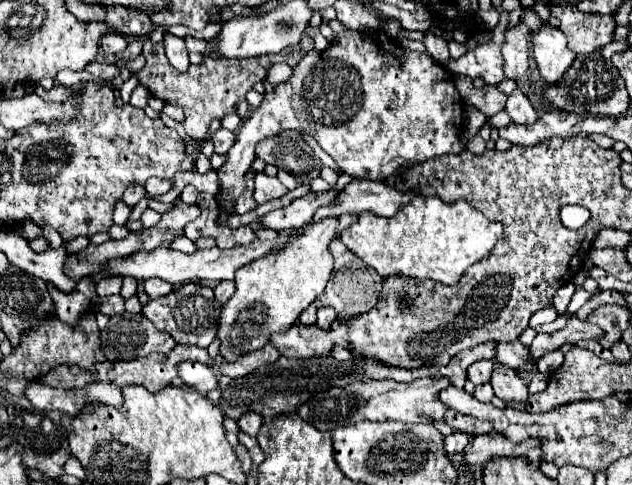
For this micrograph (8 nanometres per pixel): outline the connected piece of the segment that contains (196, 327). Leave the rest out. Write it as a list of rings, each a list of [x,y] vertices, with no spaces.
[[[189,282],[189,284],[179,286],[177,290],[173,290],[167,296],[149,300],[143,306],[143,316],[149,318],[159,330],[169,332],[177,344],[193,344],[199,348],[207,348],[215,338],[215,328],[219,328],[221,310],[223,310],[223,304],[219,304],[219,300],[215,300],[213,288]]]

